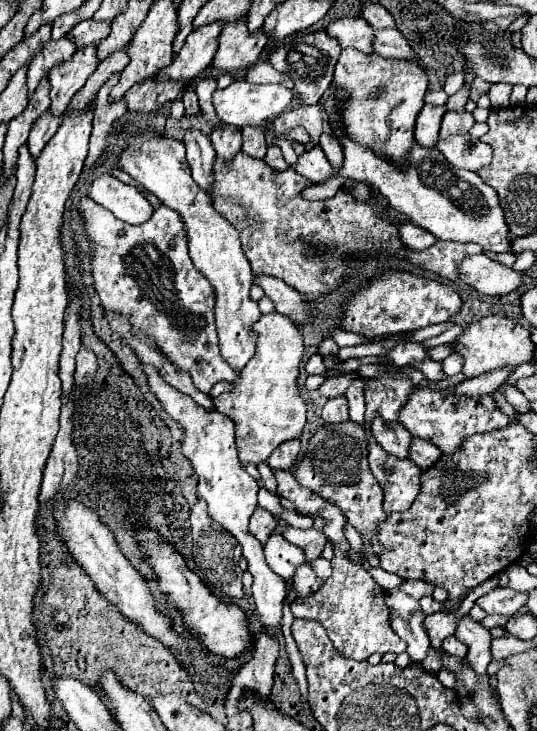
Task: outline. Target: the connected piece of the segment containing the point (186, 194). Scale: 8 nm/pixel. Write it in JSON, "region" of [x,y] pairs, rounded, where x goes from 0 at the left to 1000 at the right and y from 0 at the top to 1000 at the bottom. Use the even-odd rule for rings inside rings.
{"region":[[[281,178],[248,183],[240,189],[240,200],[225,211],[222,224],[229,235],[255,246],[274,263],[289,265],[300,279],[315,282],[333,293],[348,320],[352,350],[363,367],[389,383],[400,399],[400,440],[412,487],[438,509],[449,509],[453,501],[475,487],[479,457],[471,451],[471,443],[486,435],[486,424],[479,413],[464,405],[464,397],[471,391],[471,372],[460,350],[449,342],[445,320],[393,282],[393,271],[378,260],[371,260],[371,254],[363,254],[345,216],[345,200],[337,194],[292,186]]]}

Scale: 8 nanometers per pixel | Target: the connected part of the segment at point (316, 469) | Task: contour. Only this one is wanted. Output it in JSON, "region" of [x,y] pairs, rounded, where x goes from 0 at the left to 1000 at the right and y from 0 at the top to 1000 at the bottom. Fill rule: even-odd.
{"region":[[[654,575],[631,583],[598,583],[575,602],[572,618],[546,648],[561,665],[628,689],[639,698],[650,717],[687,739],[698,758],[713,755],[713,744],[702,736],[702,722],[706,714],[721,709],[721,703],[713,698],[713,670],[683,635],[683,605],[676,583]]]}

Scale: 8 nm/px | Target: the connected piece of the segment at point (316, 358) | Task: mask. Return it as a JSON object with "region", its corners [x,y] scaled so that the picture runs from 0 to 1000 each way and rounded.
{"region":[[[585,484],[579,487],[570,495],[568,506],[575,513],[603,512],[607,505],[603,502],[600,487],[596,484]]]}

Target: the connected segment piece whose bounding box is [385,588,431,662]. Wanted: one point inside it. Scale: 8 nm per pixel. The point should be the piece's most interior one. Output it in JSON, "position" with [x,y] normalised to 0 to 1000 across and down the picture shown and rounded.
{"position":[758,844]}

